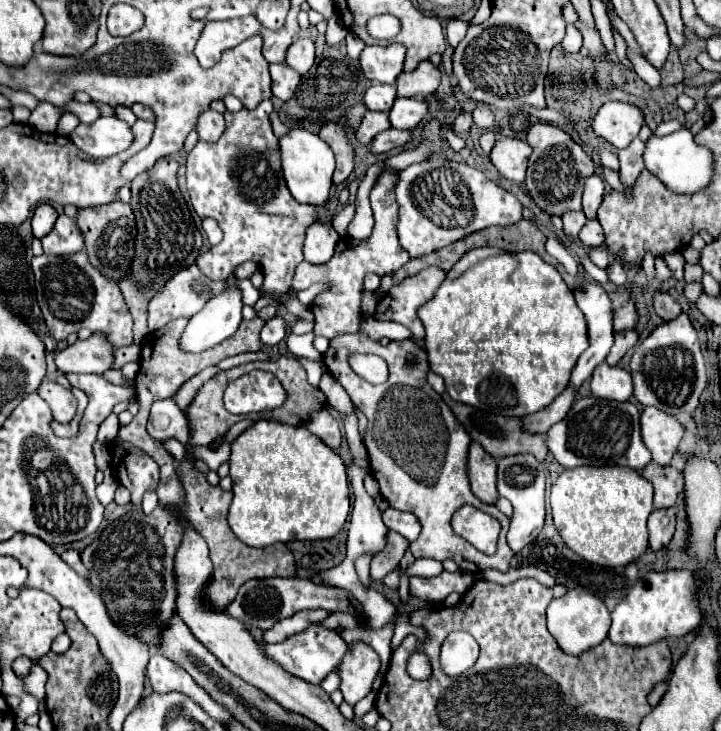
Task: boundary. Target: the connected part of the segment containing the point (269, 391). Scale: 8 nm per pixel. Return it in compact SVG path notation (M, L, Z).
M252 370L246 376L230 382L224 392L224 406L232 414L250 414L250 410L274 410L282 406L286 392L280 380L262 370Z

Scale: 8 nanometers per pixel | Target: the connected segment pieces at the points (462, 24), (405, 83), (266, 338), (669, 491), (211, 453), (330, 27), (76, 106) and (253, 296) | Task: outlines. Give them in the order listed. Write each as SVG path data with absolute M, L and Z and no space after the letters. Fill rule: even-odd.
M450 20L448 26L446 26L446 36L448 36L448 42L452 46L458 46L458 42L466 36L470 24L466 20Z
M424 60L418 64L412 72L402 72L398 76L398 96L412 96L412 98L424 98L436 92L440 86L440 70L430 60Z
M274 316L272 320L268 320L260 332L260 342L264 346L276 346L280 340L284 340L288 334L288 322L284 322L282 318Z
M648 464L642 474L654 484L654 508L670 508L676 506L678 500L678 480L680 472L672 466Z
M224 442L217 450L211 450L208 446L193 446L191 449L195 458L202 459L210 470L217 471L220 464L229 460L229 455L226 452L231 454L230 447L231 442Z
M333 16L328 19L327 30L325 33L326 43L330 46L334 44L339 44L345 39L348 34L348 29L346 29L339 21L337 16Z
M70 102L70 104L66 104L66 108L64 108L64 112L74 112L78 118L80 118L80 122L94 122L96 118L100 118L100 110L94 106L94 104L80 104L80 102Z
M240 280L240 292L242 292L242 300L246 306L254 306L260 298L260 292L250 284L250 280Z

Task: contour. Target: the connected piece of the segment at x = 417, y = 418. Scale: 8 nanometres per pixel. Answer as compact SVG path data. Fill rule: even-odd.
M340 334L330 340L328 350L324 352L324 362L328 372L346 388L356 408L368 418L364 444L370 456L370 472L380 486L380 494L392 508L416 514L422 524L418 540L410 544L414 558L434 558L440 562L452 558L462 570L474 574L488 568L506 572L514 556L506 542L510 520L496 506L480 502L470 490L468 446L472 438L456 420L442 396L436 394L426 382L426 374L430 372L426 350L422 350L414 340L392 340L388 346L382 346L376 340L368 340L364 334ZM350 352L380 354L390 368L388 380L380 386L362 380L348 364ZM408 354L416 356L416 364L412 368L406 366ZM464 504L476 506L500 522L502 530L498 548L492 556L478 552L472 544L452 532L450 518Z

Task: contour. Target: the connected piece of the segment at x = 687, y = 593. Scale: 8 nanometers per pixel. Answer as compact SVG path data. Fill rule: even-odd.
M666 570L666 572L646 572L628 592L626 600L622 600L612 610L612 626L608 638L616 644L630 644L630 646L646 646L656 640L664 638L678 638L698 628L702 620L698 600L696 600L696 584L694 574L690 570Z

